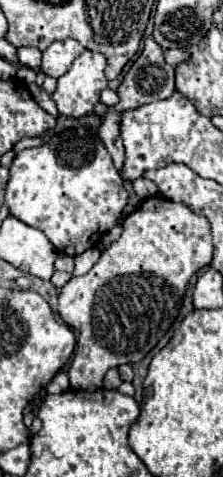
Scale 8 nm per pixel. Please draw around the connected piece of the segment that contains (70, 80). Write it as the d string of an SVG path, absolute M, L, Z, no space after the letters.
M85 50L73 66L57 78L57 88L51 94L53 102L57 104L59 114L81 118L93 110L99 102L99 92L107 88L105 70L105 56Z

